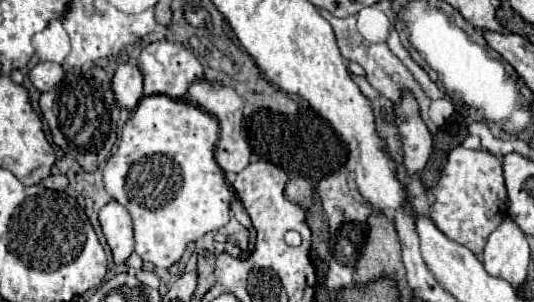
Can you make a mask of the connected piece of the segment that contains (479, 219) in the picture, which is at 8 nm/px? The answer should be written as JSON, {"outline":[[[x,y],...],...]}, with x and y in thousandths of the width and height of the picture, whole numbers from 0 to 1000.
{"outline":[[[848,490],[839,513],[822,603],[807,623],[815,669],[807,675],[807,728],[848,801],[875,815],[886,841],[901,841],[916,775],[949,722],[949,623],[942,596],[938,523],[912,497]]]}

